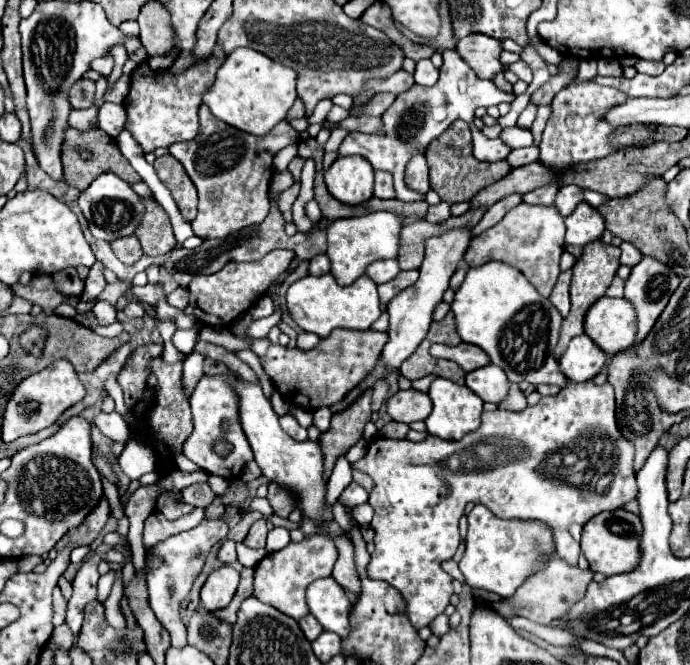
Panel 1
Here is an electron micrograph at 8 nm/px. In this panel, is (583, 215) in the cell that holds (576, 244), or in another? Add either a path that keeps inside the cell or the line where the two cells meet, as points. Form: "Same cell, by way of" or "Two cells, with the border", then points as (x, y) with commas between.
Same cell, by way of (582, 230)

